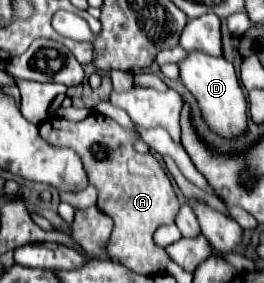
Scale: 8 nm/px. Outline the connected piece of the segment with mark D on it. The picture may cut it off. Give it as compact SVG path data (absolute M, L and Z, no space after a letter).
M190 50L184 60L178 62L180 80L196 96L206 122L222 136L238 136L246 130L246 98L236 78L234 66L224 56L210 56L202 50Z

